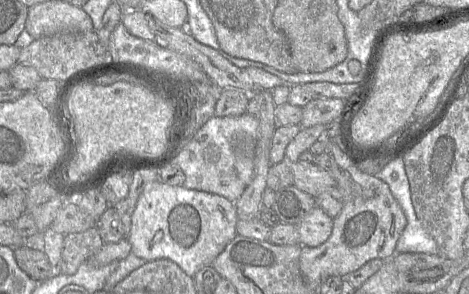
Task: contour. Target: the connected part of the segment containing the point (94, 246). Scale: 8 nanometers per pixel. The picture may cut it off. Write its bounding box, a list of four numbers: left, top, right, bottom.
[61,227,103,274]

